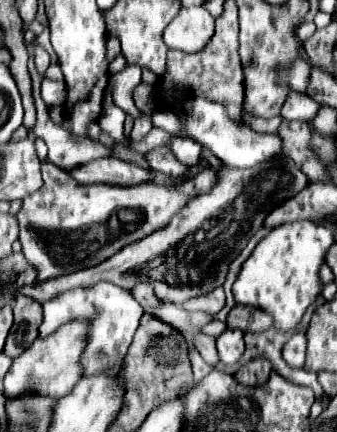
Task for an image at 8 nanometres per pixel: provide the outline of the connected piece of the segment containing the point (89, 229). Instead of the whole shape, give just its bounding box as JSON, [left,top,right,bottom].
[16,161,218,281]

